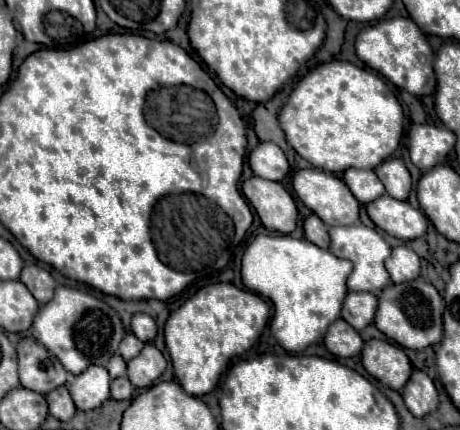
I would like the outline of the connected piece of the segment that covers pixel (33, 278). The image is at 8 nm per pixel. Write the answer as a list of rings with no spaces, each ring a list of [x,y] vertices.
[[[24,265],[20,273],[20,281],[30,289],[30,293],[38,299],[38,303],[50,301],[56,287],[56,281],[50,275],[50,271],[40,265]]]

